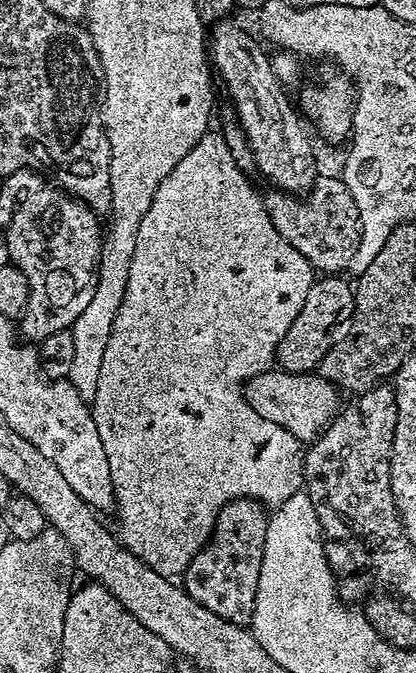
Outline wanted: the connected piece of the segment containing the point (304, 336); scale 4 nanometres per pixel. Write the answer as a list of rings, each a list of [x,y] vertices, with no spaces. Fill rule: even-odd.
[[[328,274],[323,278],[313,279],[310,294],[306,294],[306,302],[302,302],[302,310],[298,310],[298,318],[290,322],[290,330],[286,330],[282,342],[278,342],[275,363],[285,372],[315,373],[322,358],[326,358],[332,347],[346,338],[355,305],[356,293],[353,285],[347,284],[344,278]]]

